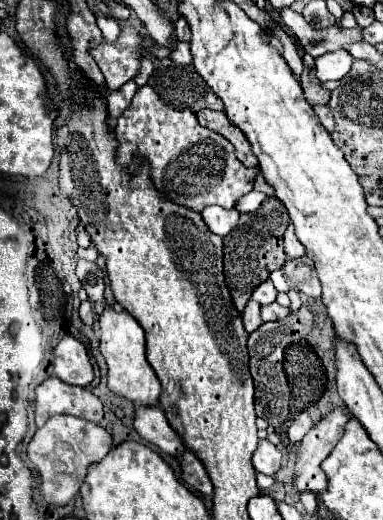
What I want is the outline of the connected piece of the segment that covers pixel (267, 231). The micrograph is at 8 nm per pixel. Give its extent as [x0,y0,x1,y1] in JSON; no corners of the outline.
[225,196,289,312]

